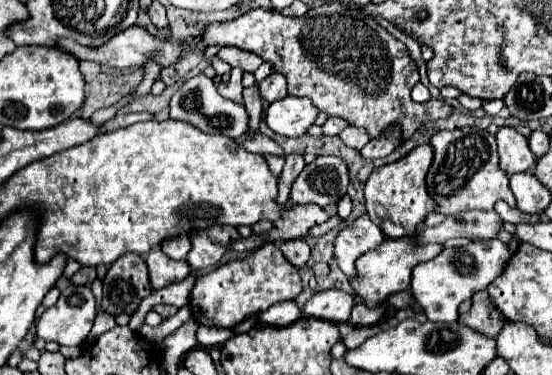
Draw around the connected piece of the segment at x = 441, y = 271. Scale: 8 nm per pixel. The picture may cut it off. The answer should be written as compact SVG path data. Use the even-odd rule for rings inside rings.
M500 239L472 241L466 247L444 249L436 259L414 267L410 289L430 321L444 321L444 323L456 321L458 305L470 299L476 291L486 289L496 277L500 277L510 259L512 259L512 249Z

